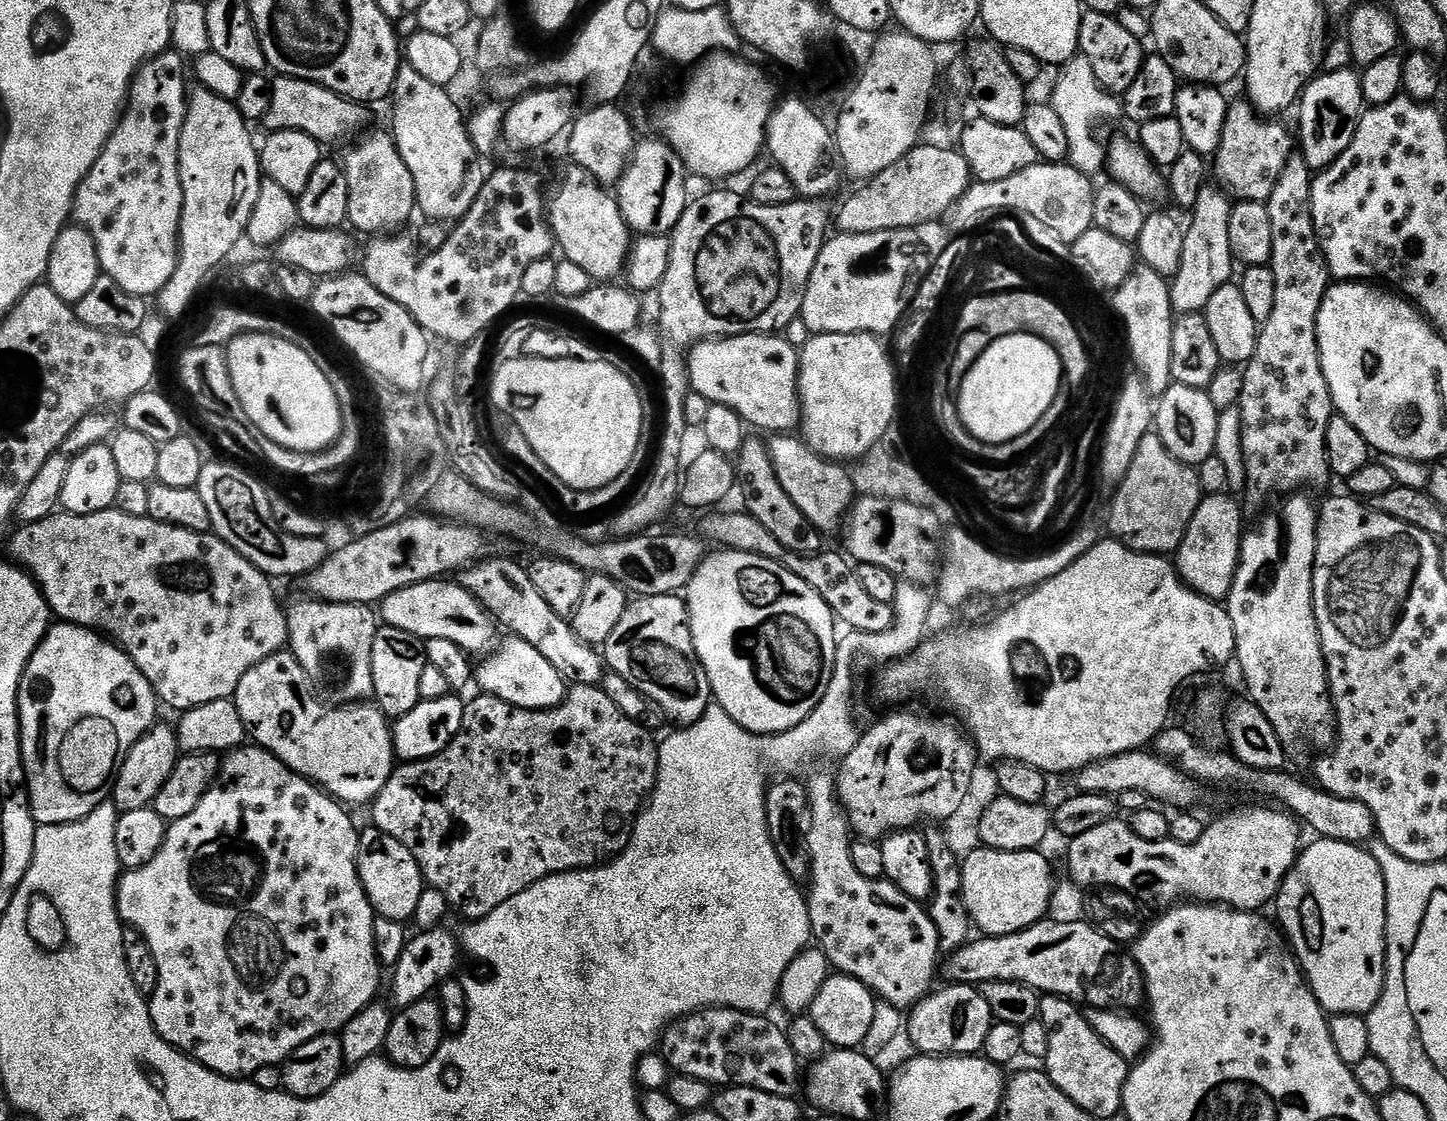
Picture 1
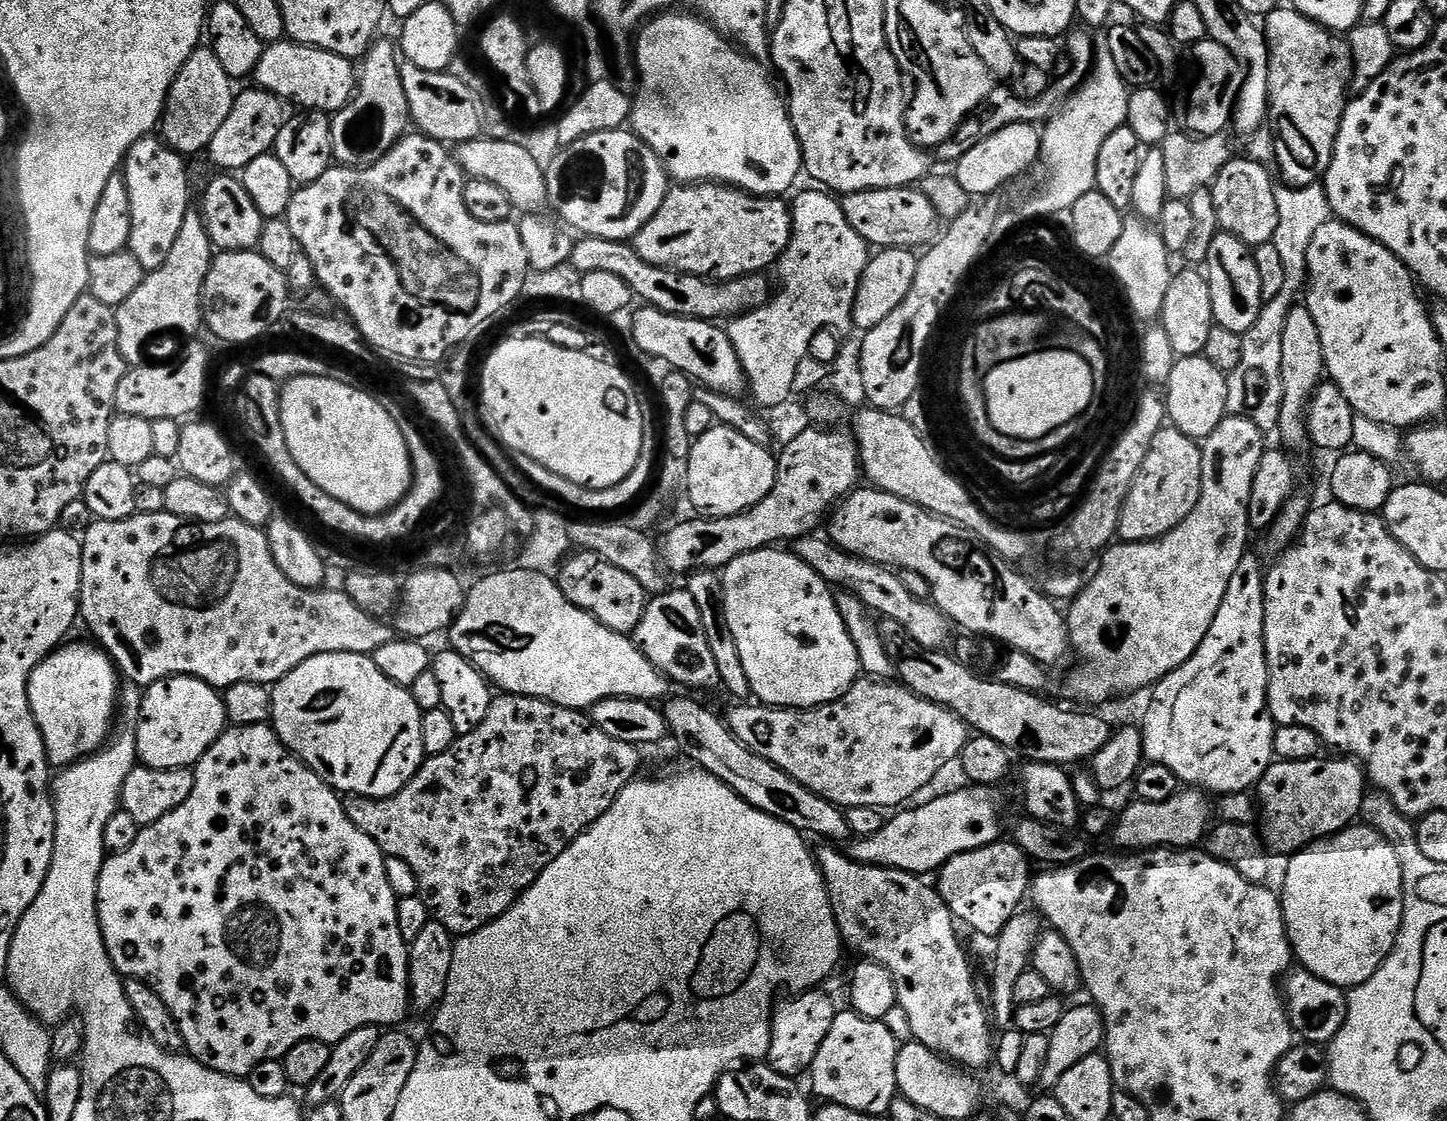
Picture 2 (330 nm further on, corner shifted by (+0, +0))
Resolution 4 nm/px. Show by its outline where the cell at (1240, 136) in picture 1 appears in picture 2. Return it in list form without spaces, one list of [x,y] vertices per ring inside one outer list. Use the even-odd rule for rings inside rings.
[[[1281,6],[1263,17],[1264,37],[1268,40],[1268,110],[1270,124],[1276,131],[1276,164],[1284,175],[1283,183],[1302,188],[1317,183],[1332,161],[1334,146],[1344,116],[1344,106],[1350,99],[1352,86],[1352,48],[1343,35],[1323,27],[1303,16],[1291,6]]]

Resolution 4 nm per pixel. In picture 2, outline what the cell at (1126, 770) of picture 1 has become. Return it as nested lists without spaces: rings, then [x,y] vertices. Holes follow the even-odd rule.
[[[988,786],[963,787],[957,792],[936,796],[925,804],[905,807],[900,810],[905,812],[898,813],[893,820],[892,817],[885,819],[878,834],[853,839],[847,845],[846,855],[859,864],[877,864],[880,868],[925,874],[935,873],[958,854],[997,843],[1001,839],[1000,800],[992,793],[995,791]]]

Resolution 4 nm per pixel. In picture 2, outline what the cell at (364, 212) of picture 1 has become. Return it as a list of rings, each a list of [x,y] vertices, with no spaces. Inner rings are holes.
[[[377,39],[364,53],[362,63],[364,65],[358,68],[356,95],[342,111],[332,116],[332,159],[345,168],[368,168],[376,164],[410,128],[397,45]]]

